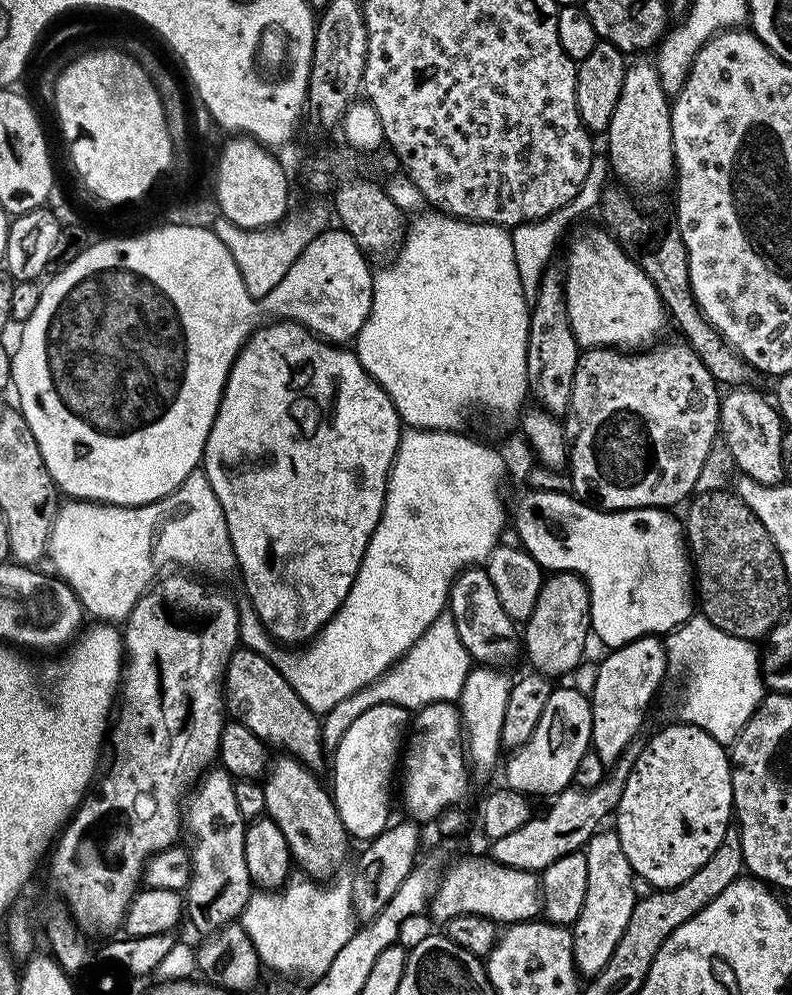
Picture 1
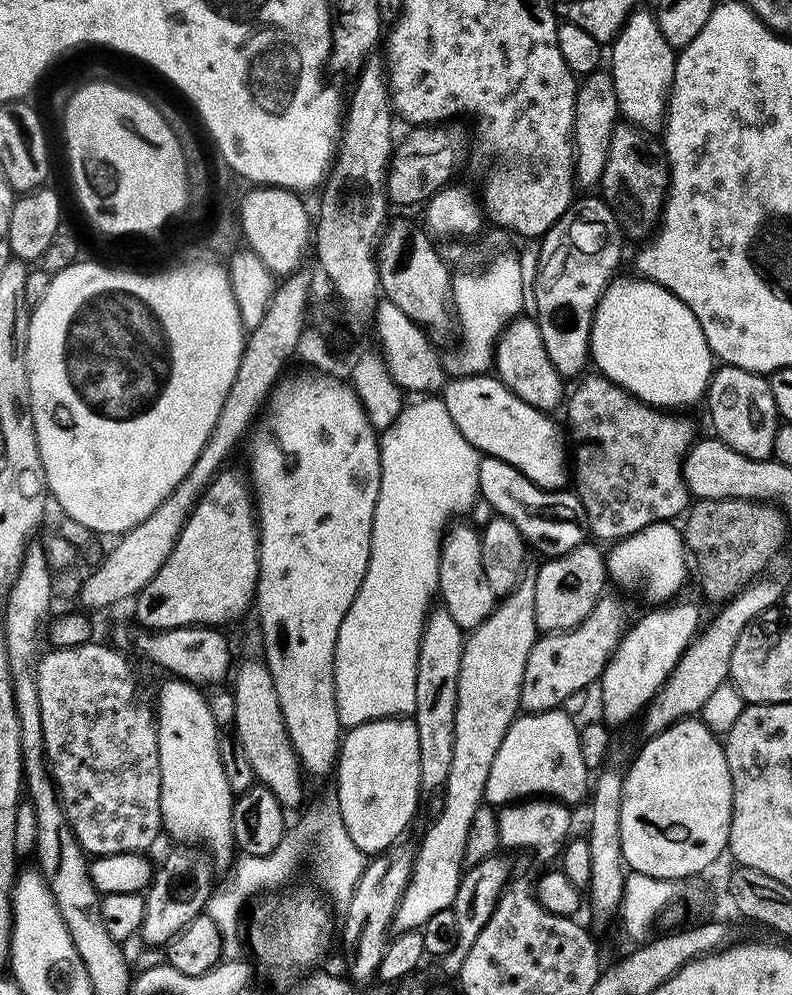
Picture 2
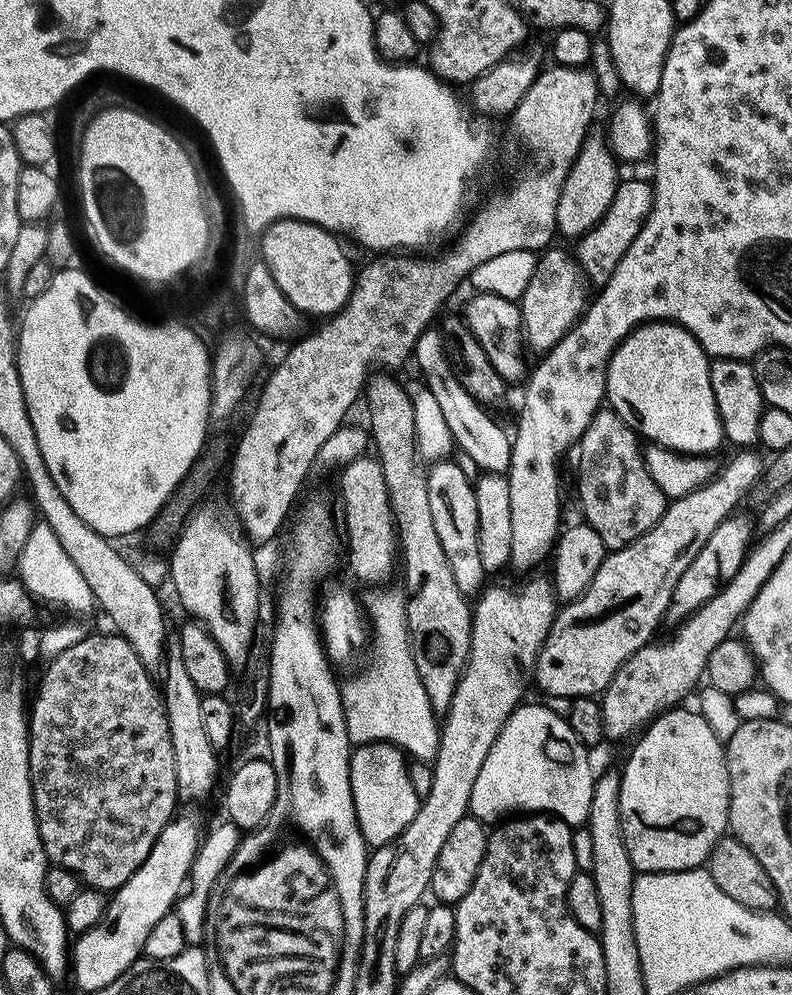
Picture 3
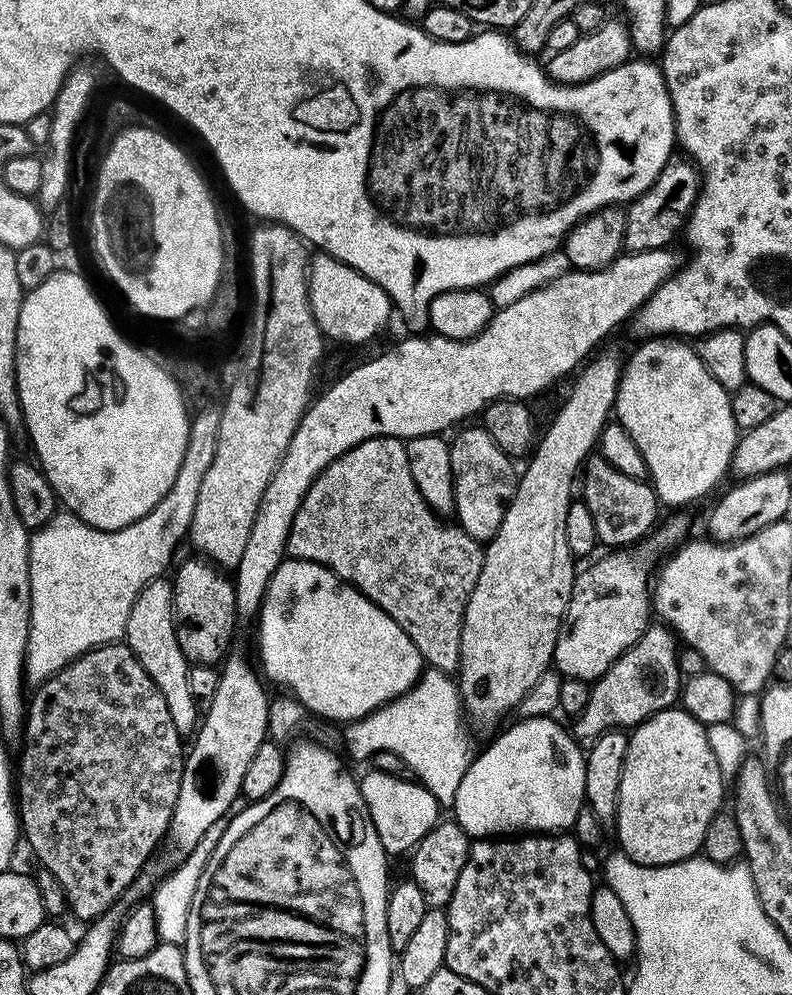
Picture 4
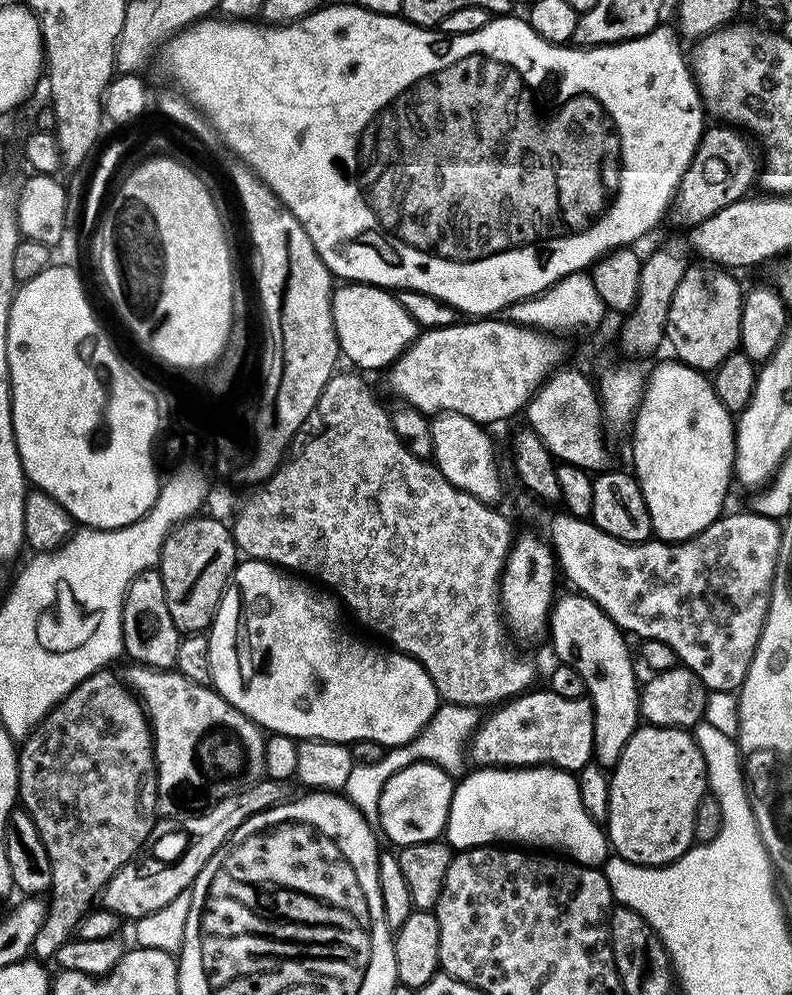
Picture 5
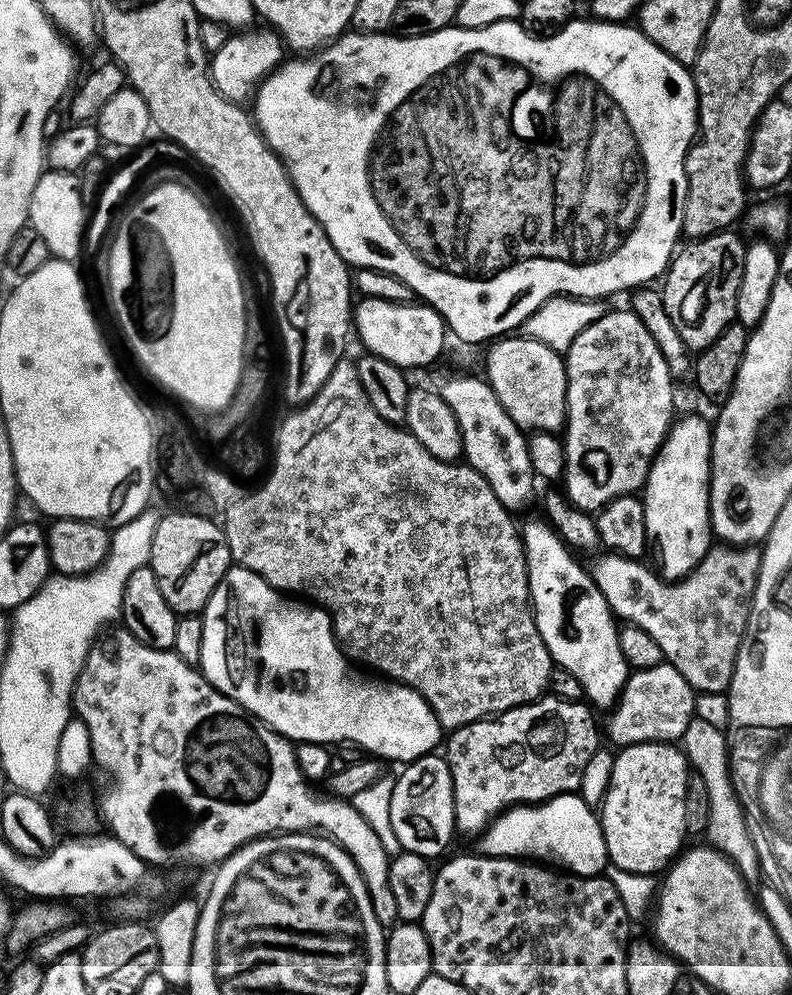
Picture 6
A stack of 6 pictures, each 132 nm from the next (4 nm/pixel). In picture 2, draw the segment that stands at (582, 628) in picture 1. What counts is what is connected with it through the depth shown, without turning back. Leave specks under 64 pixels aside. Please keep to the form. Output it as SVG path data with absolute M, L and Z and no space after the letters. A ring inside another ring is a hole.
M582 542L566 554L545 559L531 581L534 586L534 618L541 633L568 632L577 628L605 595L604 583L607 585L610 580L606 556L595 548L595 543L588 543Z

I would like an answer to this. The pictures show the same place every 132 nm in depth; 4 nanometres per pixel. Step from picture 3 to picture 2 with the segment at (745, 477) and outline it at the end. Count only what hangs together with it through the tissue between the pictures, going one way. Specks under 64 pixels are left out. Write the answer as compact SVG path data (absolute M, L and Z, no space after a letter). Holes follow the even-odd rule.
M608 598L601 599L596 609L577 628L541 635L530 650L530 658L526 658L526 674L522 674L521 709L528 714L550 712L564 706L571 696L578 695L583 688L591 684L593 687L604 673L604 667L620 643L621 635L622 627L616 617L616 608Z

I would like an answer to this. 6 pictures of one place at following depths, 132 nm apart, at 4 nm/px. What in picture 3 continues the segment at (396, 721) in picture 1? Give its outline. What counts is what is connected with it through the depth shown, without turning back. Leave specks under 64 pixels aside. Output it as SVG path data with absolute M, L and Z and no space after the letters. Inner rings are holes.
M362 744L350 758L350 790L354 798L356 821L365 844L369 846L385 844L402 834L421 806L421 797L416 797L416 788L408 777L404 760L405 753L394 744Z

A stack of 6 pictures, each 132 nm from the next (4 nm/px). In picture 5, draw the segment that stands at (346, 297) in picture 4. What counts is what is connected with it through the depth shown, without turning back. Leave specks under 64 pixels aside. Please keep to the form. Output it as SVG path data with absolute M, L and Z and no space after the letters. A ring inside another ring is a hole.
M341 283L332 294L332 317L343 359L360 370L387 369L418 335L418 325L402 310L395 295L374 284Z

